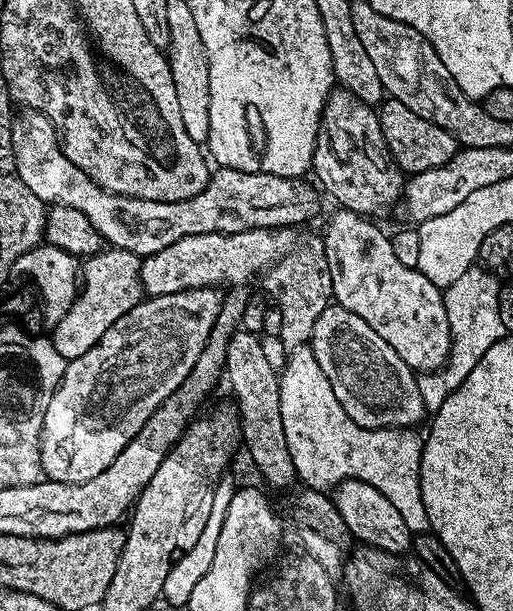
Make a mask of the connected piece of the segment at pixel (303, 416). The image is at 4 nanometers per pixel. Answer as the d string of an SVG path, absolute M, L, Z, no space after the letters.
M309 344L296 347L289 354L290 362L286 370L281 370L278 386L280 387L280 415L284 423L284 435L288 439L288 451L294 460L294 472L303 481L303 486L323 491L333 490L341 481L356 480L368 483L380 490L384 496L404 515L404 523L410 528L411 534L417 535L429 530L428 511L424 507L424 499L420 491L420 467L422 466L422 447L424 444L421 436L414 434L413 428L409 429L365 429L352 419L340 407L340 399L328 383L328 375L316 363L316 355L311 351Z

